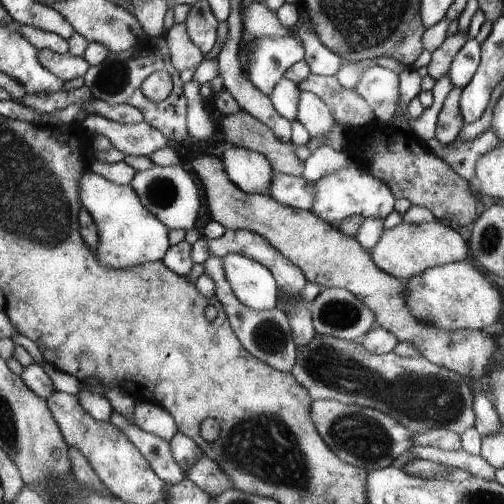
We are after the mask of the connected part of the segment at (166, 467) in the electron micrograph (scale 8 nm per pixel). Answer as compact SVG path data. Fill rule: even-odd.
M114 410L110 411L108 420L121 429L128 436L128 439L138 447L142 456L151 464L158 478L173 485L186 477L185 472L171 453L170 442L142 430L136 424L129 423L124 416Z

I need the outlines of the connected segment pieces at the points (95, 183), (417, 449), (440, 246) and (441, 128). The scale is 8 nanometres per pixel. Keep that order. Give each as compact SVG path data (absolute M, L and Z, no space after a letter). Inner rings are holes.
M90 169L79 178L80 200L92 215L99 234L95 256L111 269L129 269L154 261L162 261L170 250L170 229L144 204L129 185L116 185Z
M414 445L408 449L418 459L426 459L447 467L462 469L470 475L487 481L495 480L495 468L482 458L482 455L471 455L464 450L443 451L436 447Z
M435 218L432 222L419 225L402 222L395 228L383 230L380 240L371 250L371 256L384 272L391 273L405 282L414 275L421 275L429 268L468 260L468 245L457 231L446 228L442 222L436 222Z
M452 87L440 109L436 123L435 137L442 144L450 144L457 138L458 132L465 125L459 105L462 91L463 89L460 87Z

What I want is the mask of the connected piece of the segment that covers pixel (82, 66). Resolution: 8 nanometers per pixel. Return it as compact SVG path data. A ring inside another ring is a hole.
M39 49L38 58L50 72L66 82L84 76L90 68L84 56L75 57L70 53L57 53L50 49Z

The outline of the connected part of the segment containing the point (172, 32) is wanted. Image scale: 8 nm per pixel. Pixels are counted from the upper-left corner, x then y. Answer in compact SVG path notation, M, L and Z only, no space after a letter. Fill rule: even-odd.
M185 22L174 23L164 37L170 45L172 64L180 72L184 69L195 70L203 62L205 54L191 39Z

